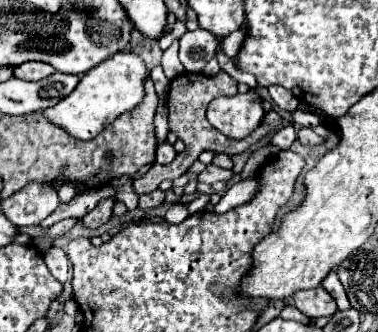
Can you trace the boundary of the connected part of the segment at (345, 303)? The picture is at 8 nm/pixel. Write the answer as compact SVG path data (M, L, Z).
M334 271L322 281L322 287L334 297L334 301L336 301L336 305L338 305L340 311L350 309L350 301L346 297L346 291L344 291L344 287L342 287L342 283L340 283L340 279L338 279L338 275Z

